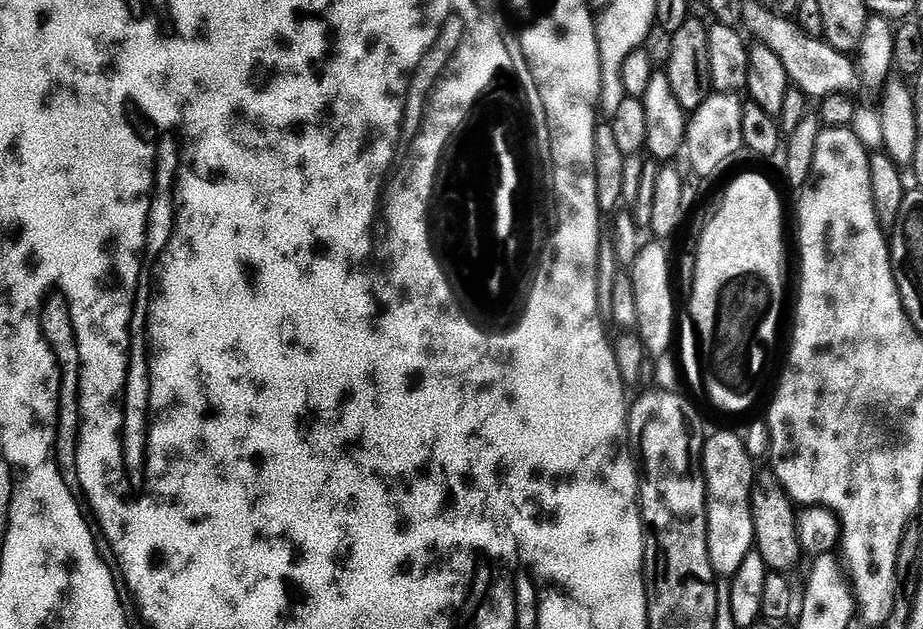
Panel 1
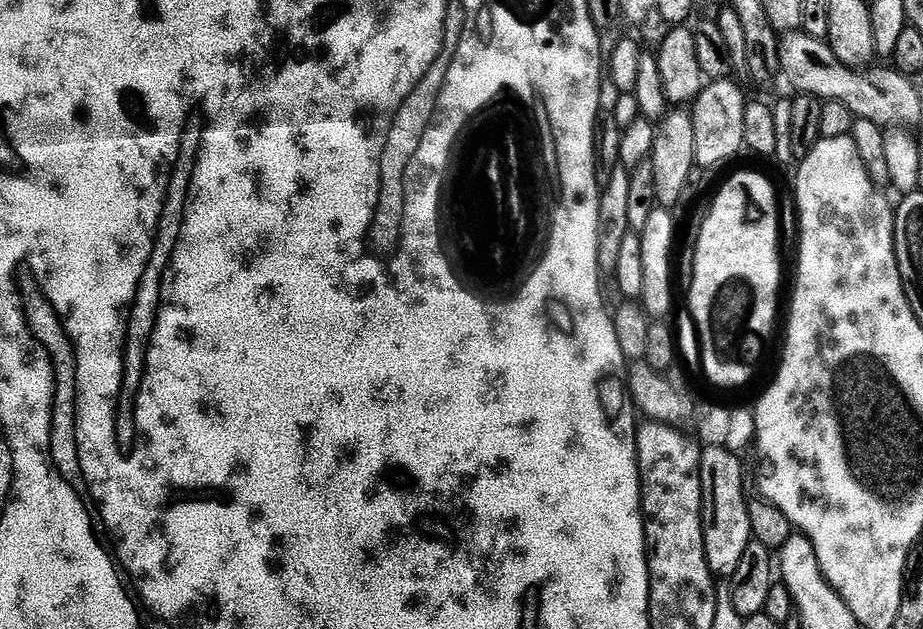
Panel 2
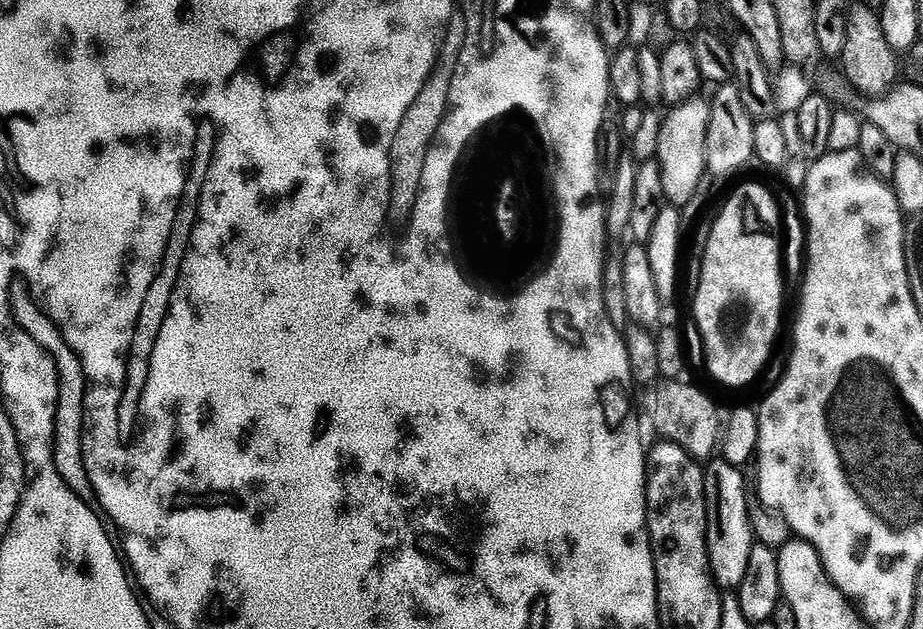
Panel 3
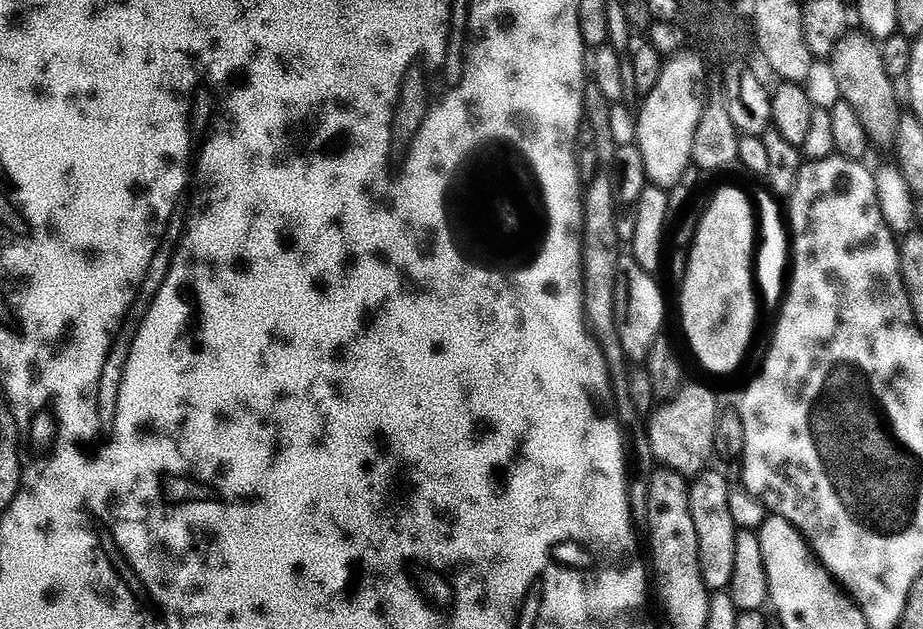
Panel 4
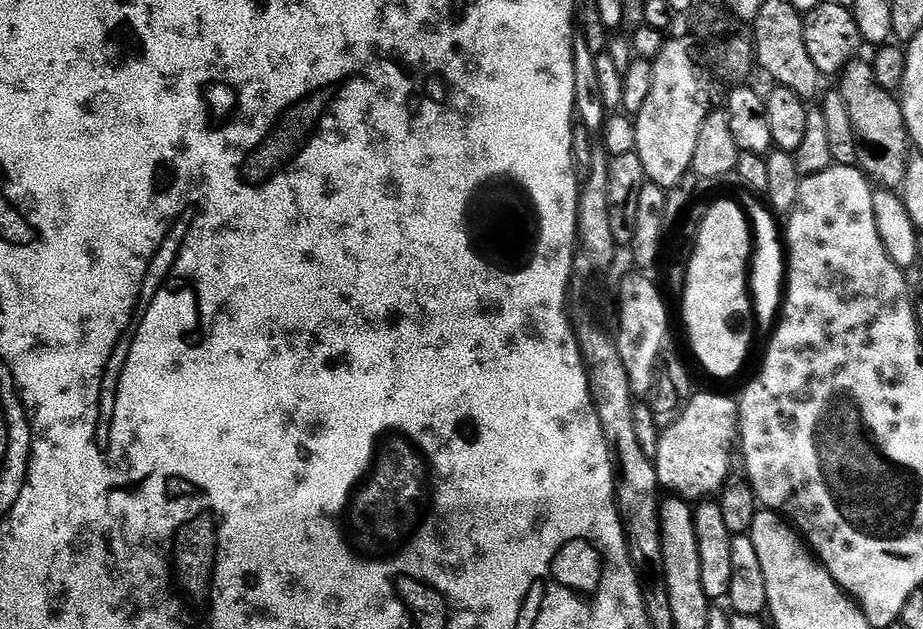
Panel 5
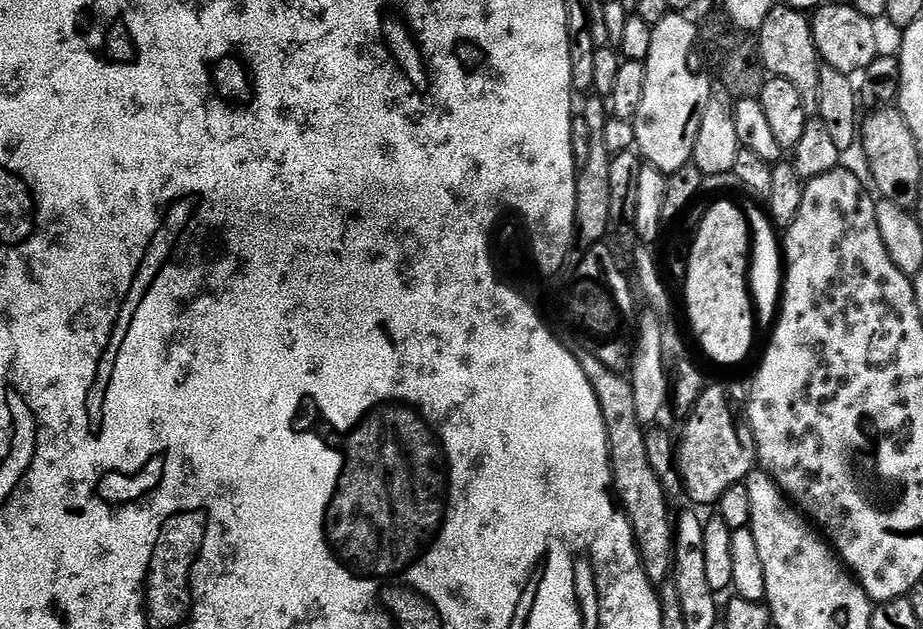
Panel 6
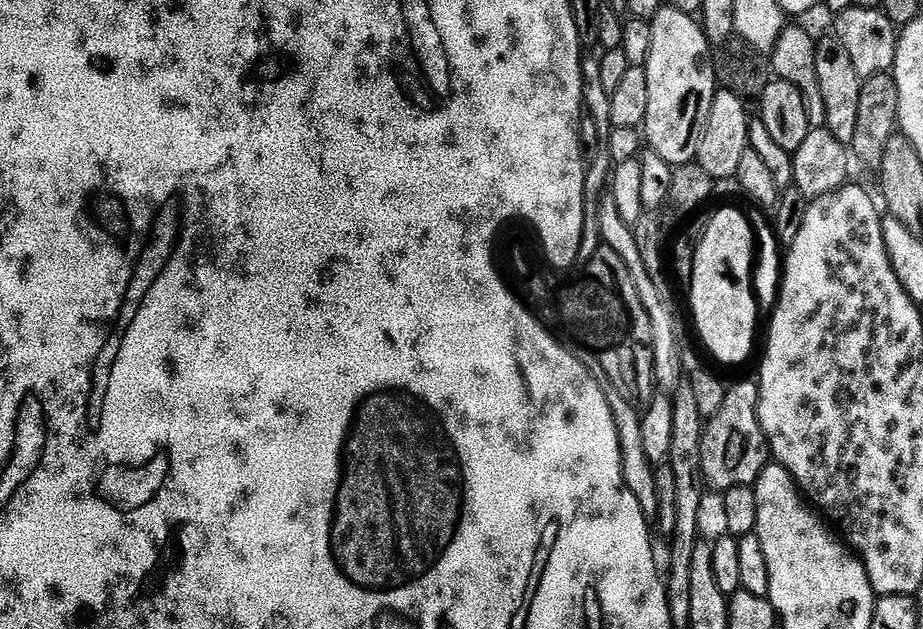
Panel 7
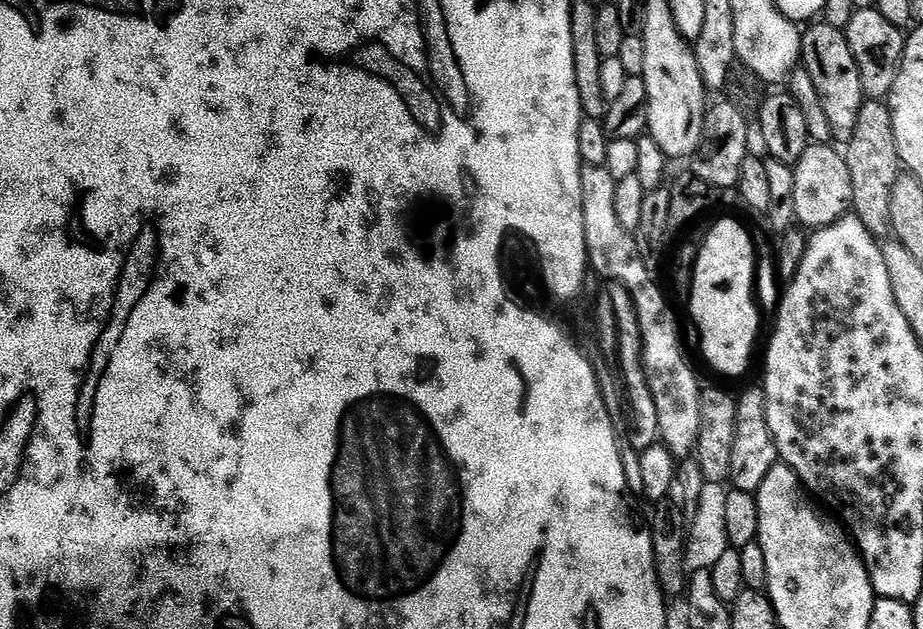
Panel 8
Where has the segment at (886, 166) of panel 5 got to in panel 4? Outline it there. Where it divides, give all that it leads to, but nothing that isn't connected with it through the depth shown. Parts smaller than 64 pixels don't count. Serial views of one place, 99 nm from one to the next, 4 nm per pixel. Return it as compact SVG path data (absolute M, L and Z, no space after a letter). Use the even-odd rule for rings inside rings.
M863 30L849 31L832 51L831 64L832 80L840 91L839 99L843 103L854 106L854 114L858 114L858 122L862 122L868 139L876 146L891 145L897 133L894 127L894 121L898 116L898 111L896 112L897 85L886 74L886 66L882 66L880 44Z

